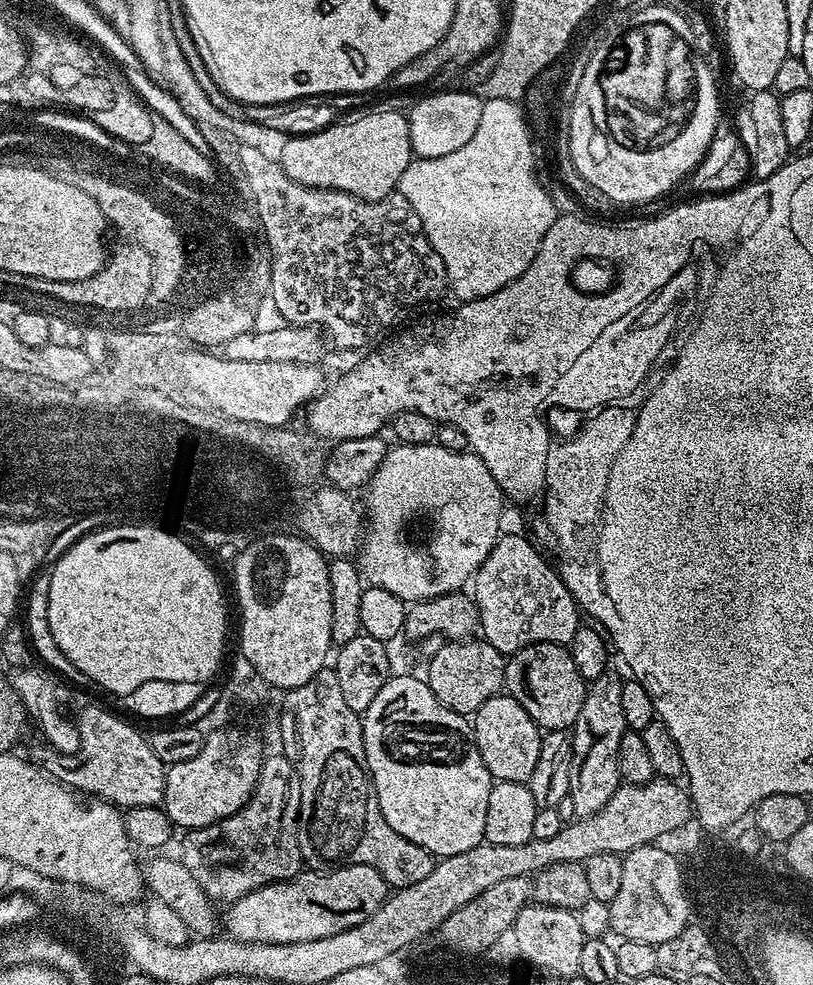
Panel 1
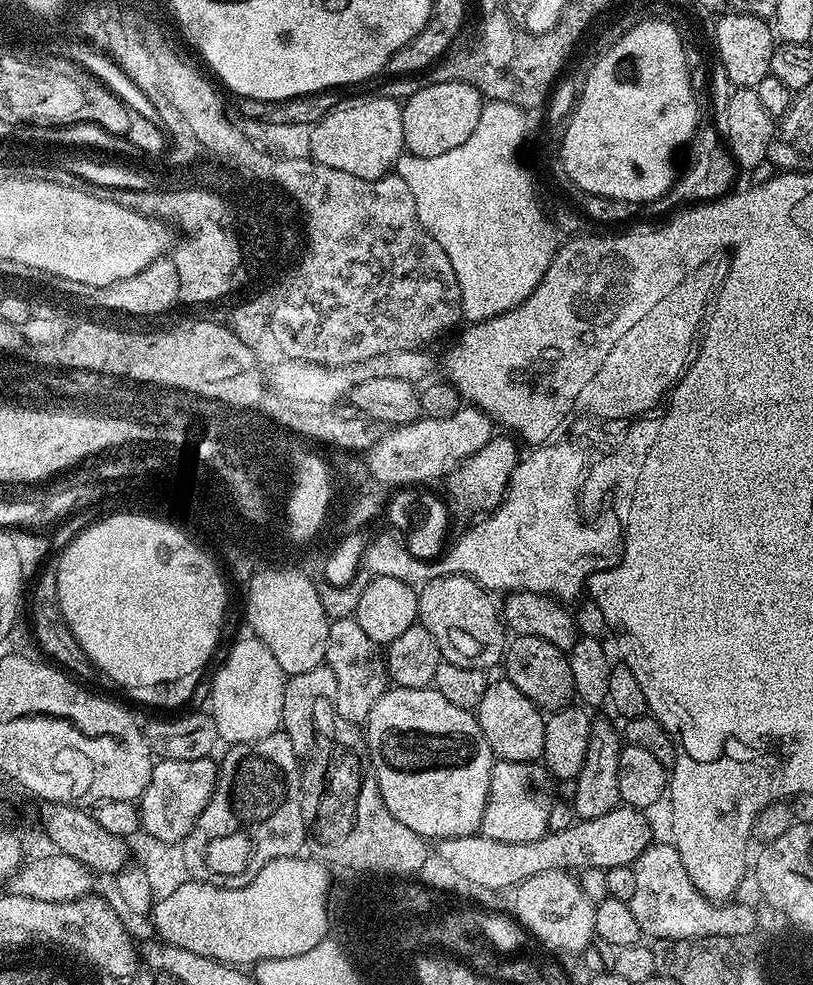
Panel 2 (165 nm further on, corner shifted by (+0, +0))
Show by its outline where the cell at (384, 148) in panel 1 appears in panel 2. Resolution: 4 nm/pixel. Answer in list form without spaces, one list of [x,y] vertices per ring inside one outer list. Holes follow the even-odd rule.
[[[379,94],[368,96],[365,100],[352,100],[349,104],[341,103],[324,115],[317,124],[311,125],[309,150],[311,159],[322,166],[334,166],[334,170],[346,170],[356,178],[377,180],[389,175],[396,167],[396,160],[405,151],[402,138],[402,104]]]

